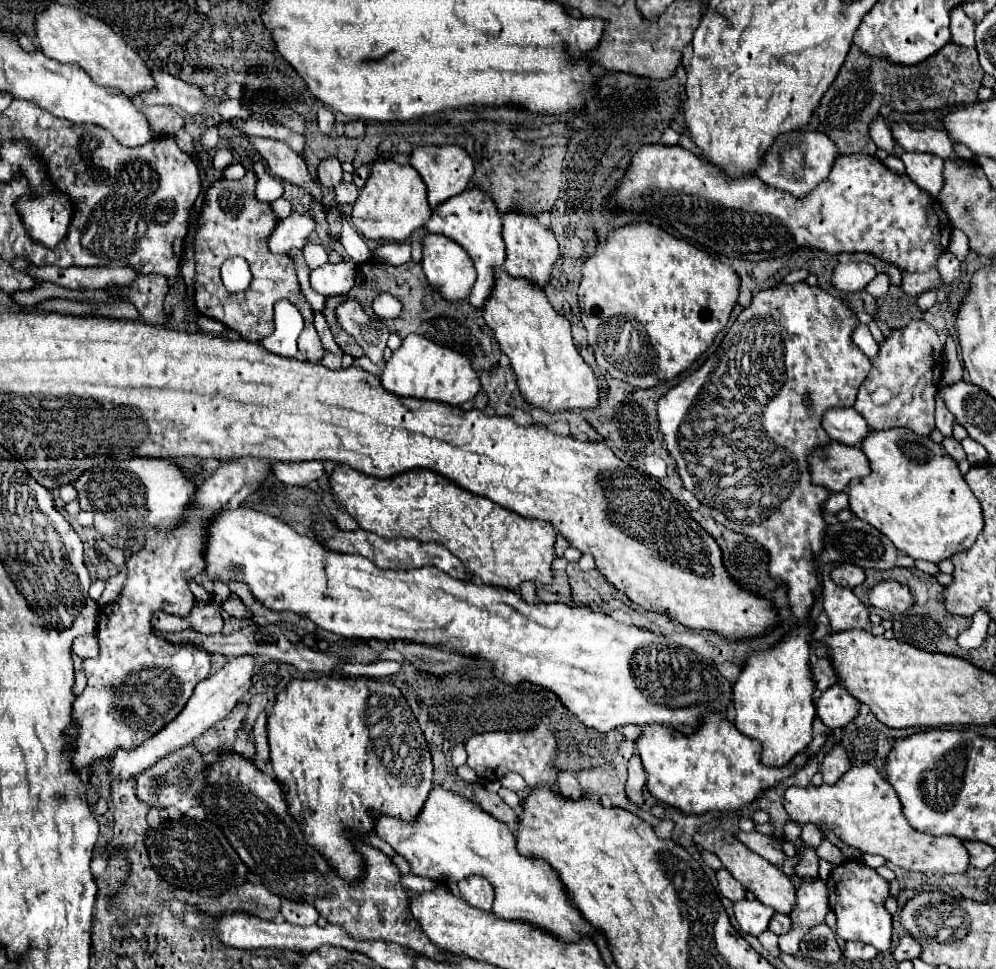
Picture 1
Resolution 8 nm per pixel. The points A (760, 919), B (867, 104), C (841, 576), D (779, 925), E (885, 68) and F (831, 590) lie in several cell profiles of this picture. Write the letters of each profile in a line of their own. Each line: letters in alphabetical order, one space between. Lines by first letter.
A
B E
C
D
F

